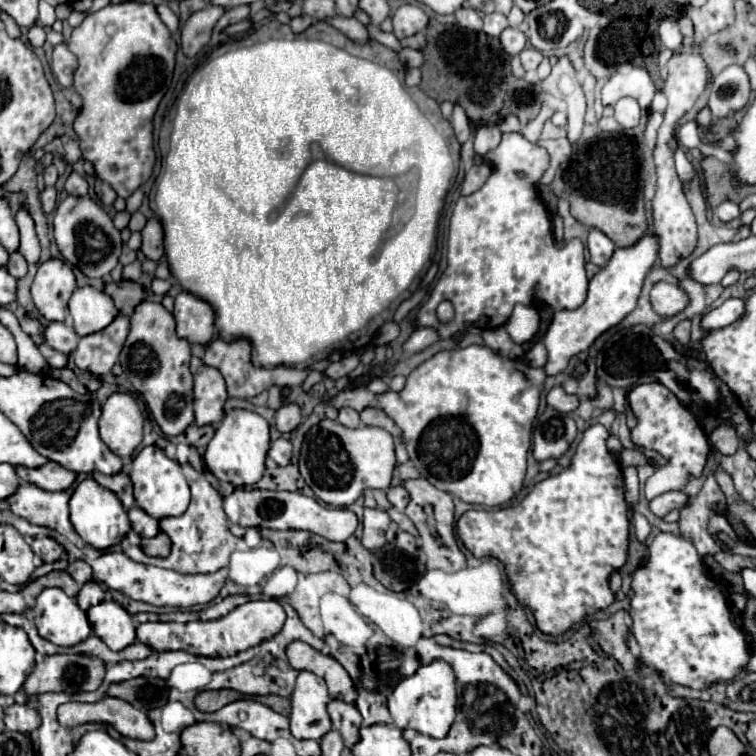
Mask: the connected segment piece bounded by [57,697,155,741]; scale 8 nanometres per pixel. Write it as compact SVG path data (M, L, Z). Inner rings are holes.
M105 697L97 703L63 703L57 709L57 717L59 723L67 729L83 723L109 723L123 737L143 741L155 737L149 717L131 703L117 697Z

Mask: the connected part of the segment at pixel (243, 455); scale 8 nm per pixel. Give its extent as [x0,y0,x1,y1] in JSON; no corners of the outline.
[205,409,269,487]

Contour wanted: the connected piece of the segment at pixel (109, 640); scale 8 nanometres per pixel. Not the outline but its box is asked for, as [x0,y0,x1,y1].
[87,601,135,651]

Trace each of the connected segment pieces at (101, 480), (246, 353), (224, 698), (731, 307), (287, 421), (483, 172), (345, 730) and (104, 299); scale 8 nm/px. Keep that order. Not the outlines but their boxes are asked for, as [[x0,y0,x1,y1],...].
[[93,471,135,509],[203,339,331,399],[195,689,243,711],[701,299,745,331],[275,403,301,433],[461,163,491,195],[327,699,363,749],[69,285,119,337]]

